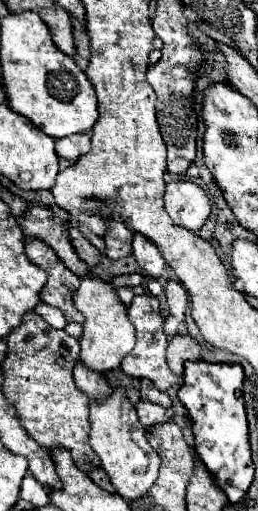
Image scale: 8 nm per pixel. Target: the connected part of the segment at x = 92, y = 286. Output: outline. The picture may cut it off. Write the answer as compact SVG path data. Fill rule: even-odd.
M84 278L74 294L78 310L84 314L84 332L80 336L80 360L86 368L94 372L108 372L120 368L122 358L134 348L136 334L134 326L126 316L126 306L120 302L116 290L100 278Z

